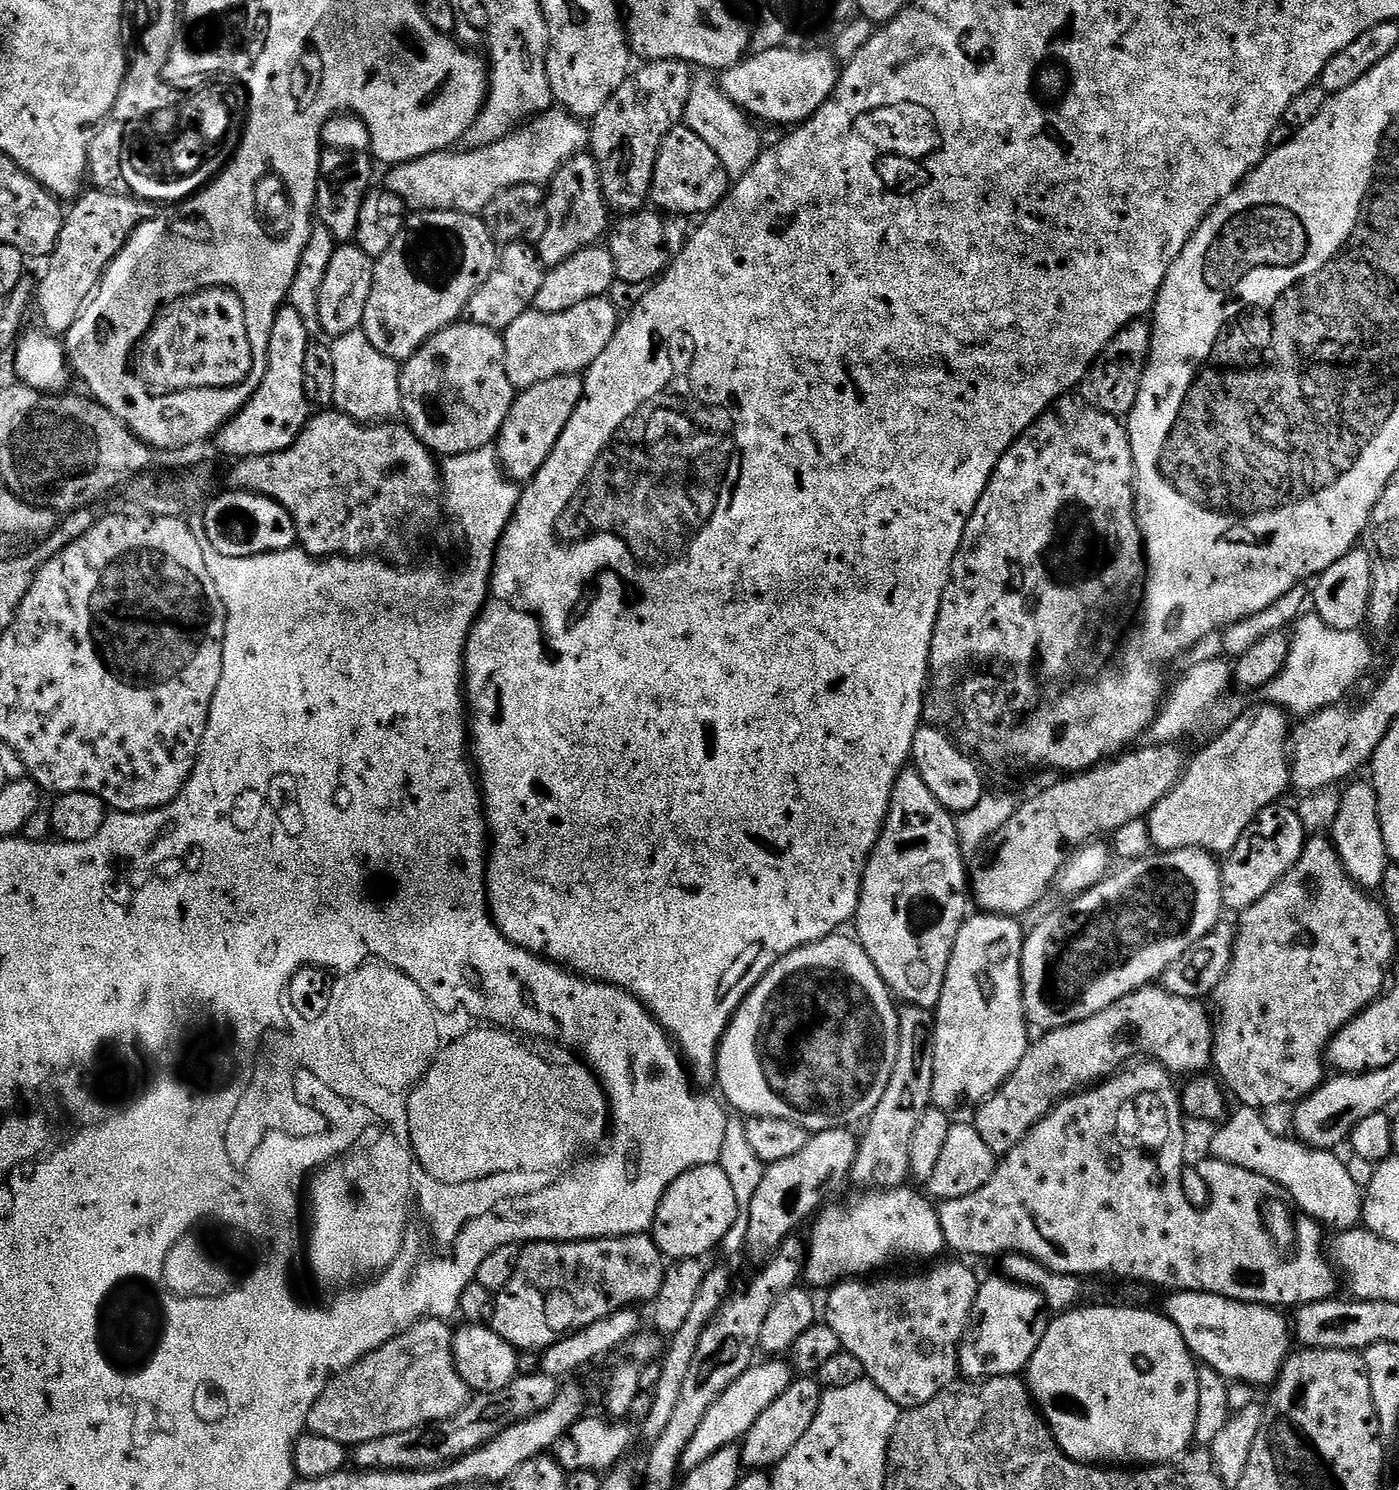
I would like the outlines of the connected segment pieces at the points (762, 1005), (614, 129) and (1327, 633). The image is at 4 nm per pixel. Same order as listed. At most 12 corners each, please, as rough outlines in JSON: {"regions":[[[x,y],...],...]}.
{"regions":[[[851,935],[786,954],[716,1084],[809,1133],[867,1121],[897,1001]],[[682,60],[629,72],[591,117],[613,213],[649,203],[658,150],[681,127]],[[1315,612],[1265,699],[1293,715],[1339,705],[1369,670],[1359,629]]]}

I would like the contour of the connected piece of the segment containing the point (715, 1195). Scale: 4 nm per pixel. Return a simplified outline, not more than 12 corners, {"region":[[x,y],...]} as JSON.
{"region":[[719,1163],[686,1170],[650,1229],[669,1261],[719,1249],[738,1216]]}

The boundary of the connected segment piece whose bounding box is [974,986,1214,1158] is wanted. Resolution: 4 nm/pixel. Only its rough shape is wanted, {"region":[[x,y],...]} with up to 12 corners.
{"region":[[1131,992],[1029,1043],[975,1105],[997,1158],[1137,1058],[1213,1067],[1207,1003]]}

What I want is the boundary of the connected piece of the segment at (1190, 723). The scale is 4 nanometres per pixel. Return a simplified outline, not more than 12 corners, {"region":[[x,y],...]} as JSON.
{"region":[[1204,660],[1171,683],[1155,743],[1218,732],[1236,719],[1234,672]]}

